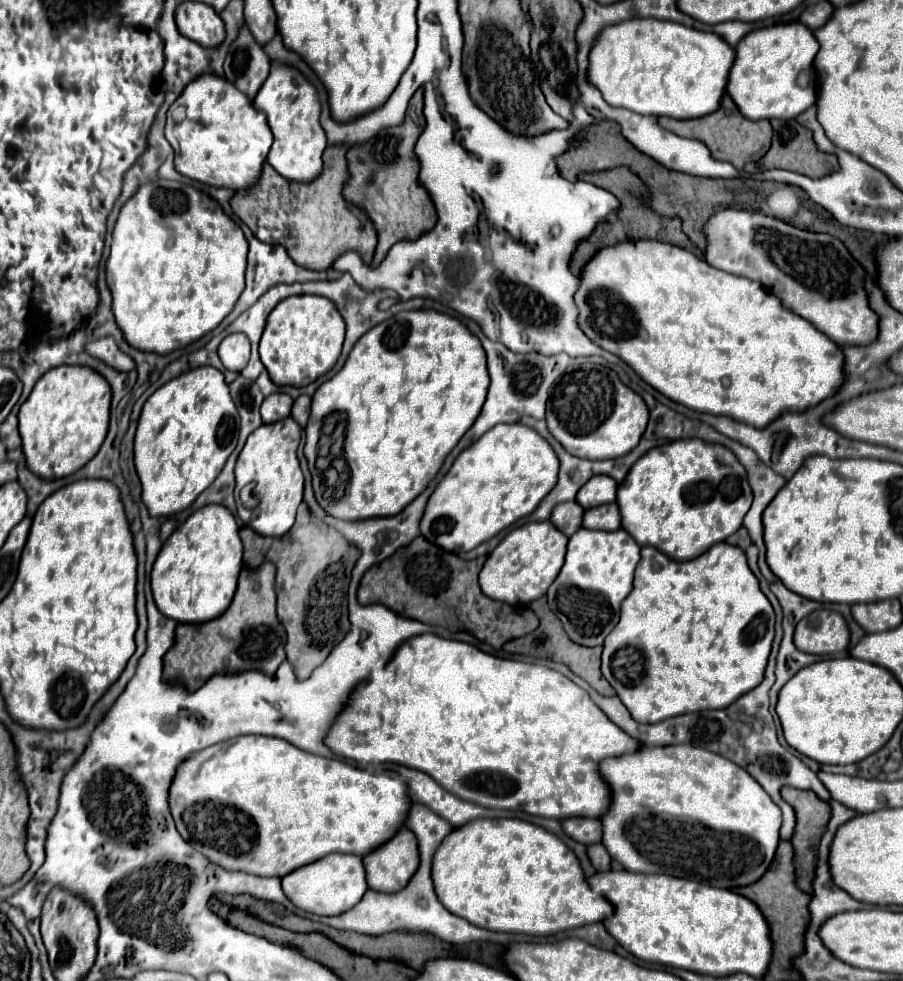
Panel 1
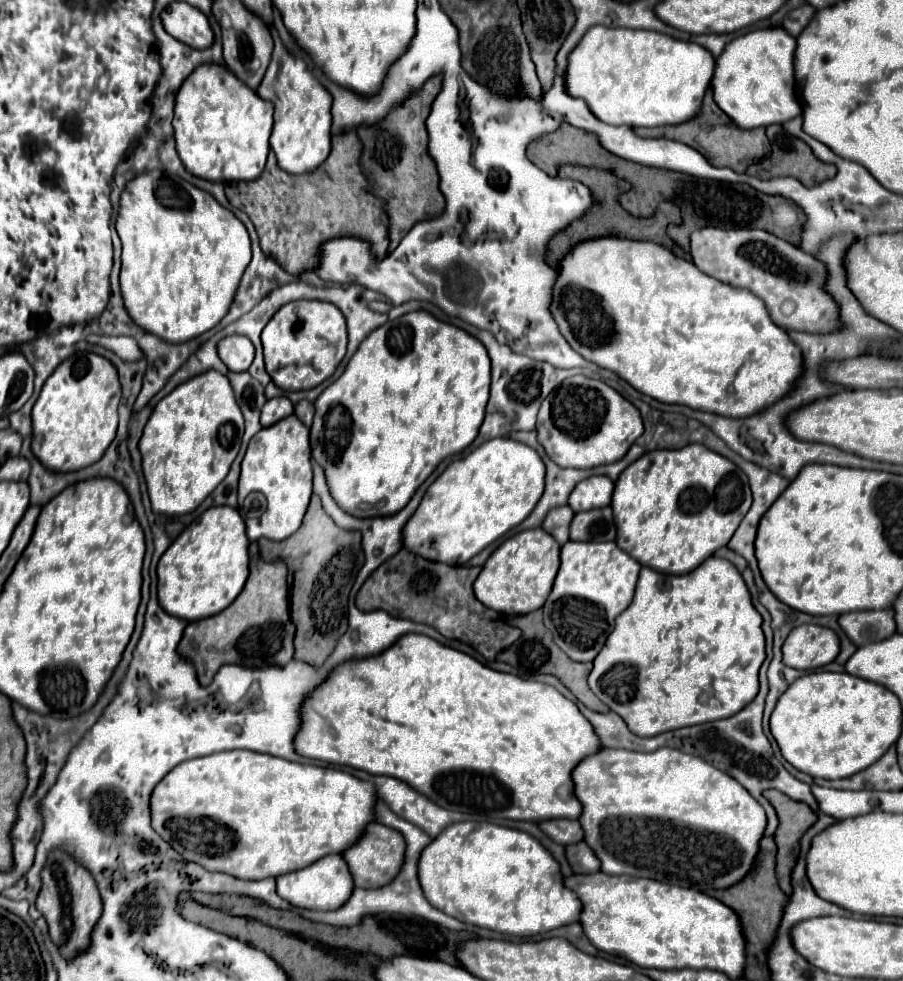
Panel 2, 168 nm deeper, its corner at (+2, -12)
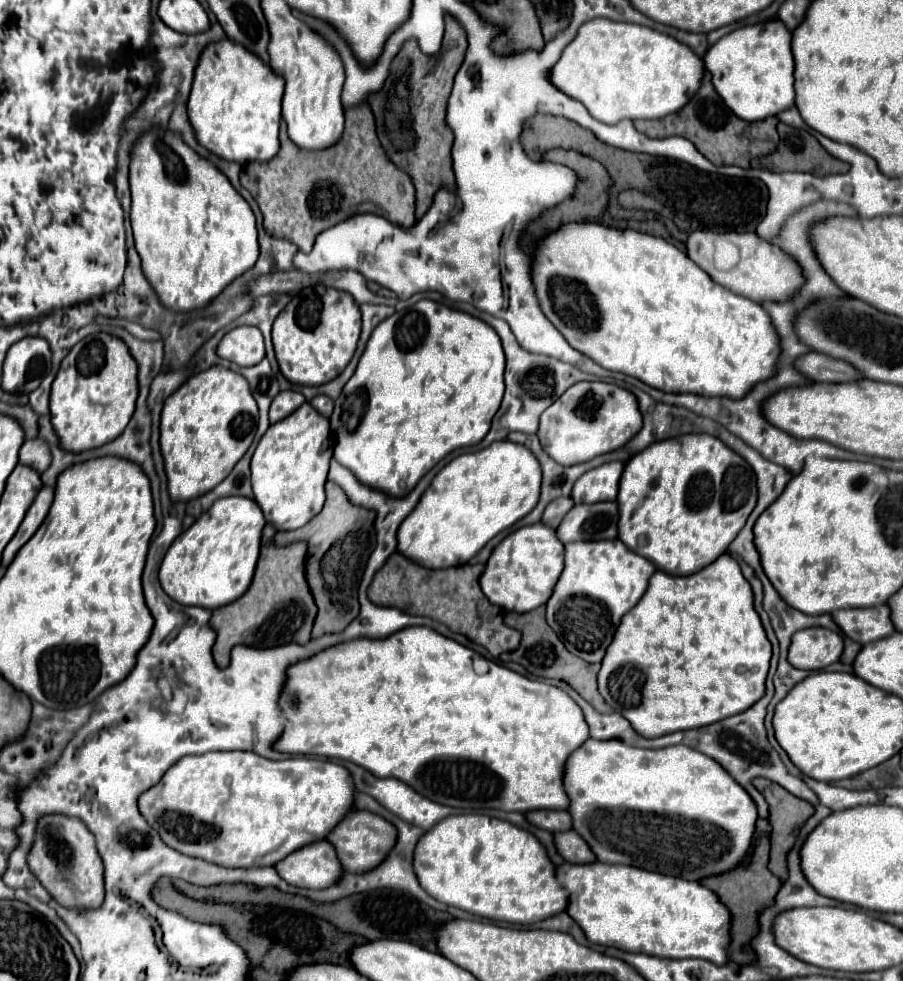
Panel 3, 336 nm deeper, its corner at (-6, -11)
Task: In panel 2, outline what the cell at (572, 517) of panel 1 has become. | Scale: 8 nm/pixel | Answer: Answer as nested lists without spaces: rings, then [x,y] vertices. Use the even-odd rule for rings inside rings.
[[[557,506],[547,512],[541,528],[549,532],[559,544],[569,540],[569,520],[573,520],[573,510],[569,506]]]

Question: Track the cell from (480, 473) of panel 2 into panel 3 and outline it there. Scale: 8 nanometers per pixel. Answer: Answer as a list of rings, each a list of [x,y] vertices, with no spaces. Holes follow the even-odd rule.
[[[495,441],[483,451],[459,455],[439,471],[413,515],[401,523],[397,549],[429,569],[465,565],[497,533],[513,527],[533,511],[539,493],[541,465],[525,445]]]

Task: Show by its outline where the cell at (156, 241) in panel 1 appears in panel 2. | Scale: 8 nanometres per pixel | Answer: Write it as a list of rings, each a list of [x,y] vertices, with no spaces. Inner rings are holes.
[[[147,170],[141,176],[135,176],[133,180],[127,182],[123,194],[121,194],[121,208],[119,208],[119,216],[117,216],[117,234],[123,242],[123,254],[121,254],[121,292],[125,296],[125,308],[129,308],[129,316],[133,316],[133,320],[145,328],[147,332],[161,336],[165,340],[189,340],[195,338],[207,330],[211,330],[227,312],[229,312],[229,302],[233,300],[233,292],[237,290],[237,284],[251,260],[251,242],[249,242],[249,232],[245,228],[245,224],[227,208],[223,208],[209,192],[189,184],[187,180],[179,178],[179,176],[169,176],[167,172],[161,170]]]

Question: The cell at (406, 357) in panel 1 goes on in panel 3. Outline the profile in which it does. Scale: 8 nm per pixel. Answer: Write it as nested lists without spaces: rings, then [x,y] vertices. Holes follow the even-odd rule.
[[[421,299],[419,303],[411,305],[409,309],[397,311],[389,319],[385,319],[385,323],[375,327],[375,331],[371,333],[371,339],[359,359],[359,365],[357,365],[353,377],[347,381],[339,399],[335,401],[333,415],[329,417],[331,433],[337,439],[335,447],[333,447],[333,457],[343,467],[349,467],[349,471],[353,471],[353,475],[357,475],[357,479],[361,479],[361,483],[369,483],[369,487],[377,487],[379,491],[385,491],[387,495],[403,499],[405,495],[409,495],[409,491],[413,491],[413,487],[419,483],[419,479],[427,471],[431,471],[447,453],[451,453],[453,449],[459,449],[463,445],[477,445],[487,435],[487,431],[491,427],[491,419],[497,413],[501,399],[503,399],[503,389],[505,389],[503,369],[505,369],[505,355],[501,349],[499,335],[489,325],[485,325],[481,319],[475,319],[463,311],[453,311],[453,309],[449,309],[441,303],[435,303],[431,299]]]

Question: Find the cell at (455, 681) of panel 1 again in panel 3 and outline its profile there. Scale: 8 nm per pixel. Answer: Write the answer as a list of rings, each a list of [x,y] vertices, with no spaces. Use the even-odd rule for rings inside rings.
[[[407,627],[381,641],[373,641],[373,639],[347,641],[327,651],[321,651],[303,663],[291,665],[287,671],[285,689],[281,693],[281,707],[287,719],[287,727],[279,737],[279,741],[275,743],[277,751],[293,753],[293,755],[321,755],[321,757],[351,761],[365,767],[373,775],[385,775],[385,777],[395,777],[405,781],[417,793],[425,795],[435,803],[459,807],[459,809],[473,809],[473,811],[499,809],[499,811],[529,813],[537,809],[569,809],[569,797],[563,787],[563,769],[571,751],[581,747],[589,739],[589,727],[585,723],[583,711],[565,691],[543,680],[529,679],[507,667],[501,667],[481,657],[479,653],[459,645],[457,641],[439,635],[429,627]],[[479,665],[485,665],[485,671],[481,671]]]

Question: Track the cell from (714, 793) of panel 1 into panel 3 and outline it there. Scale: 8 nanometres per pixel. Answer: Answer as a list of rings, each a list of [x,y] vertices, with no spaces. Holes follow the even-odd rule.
[[[589,739],[585,745],[575,749],[571,757],[565,763],[565,791],[571,799],[569,813],[573,817],[573,829],[589,843],[591,851],[597,855],[597,861],[601,863],[611,863],[611,865],[631,865],[663,875],[673,875],[689,881],[701,881],[705,877],[721,875],[725,871],[731,871],[733,867],[741,865],[747,851],[751,849],[753,843],[753,833],[755,833],[755,823],[757,823],[757,807],[751,799],[751,795],[721,767],[717,761],[709,759],[707,755],[701,755],[699,751],[693,751],[685,745],[671,745],[665,749],[637,749],[631,745],[625,745],[621,741],[597,741]]]

